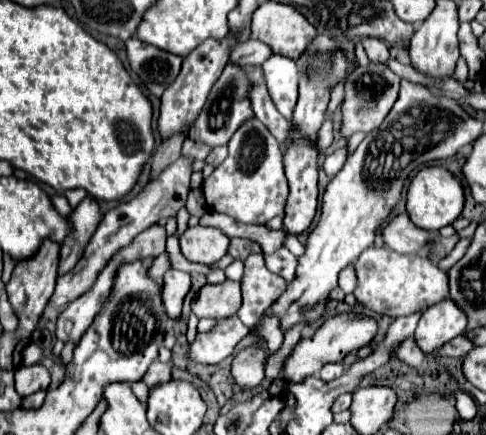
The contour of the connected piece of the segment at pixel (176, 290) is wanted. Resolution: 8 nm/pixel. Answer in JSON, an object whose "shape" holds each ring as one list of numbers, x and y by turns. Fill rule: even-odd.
{"shape":[[168,269,164,275,164,289,162,289,162,305,172,321,178,321,182,315,182,299,184,293,190,289,190,275]]}

